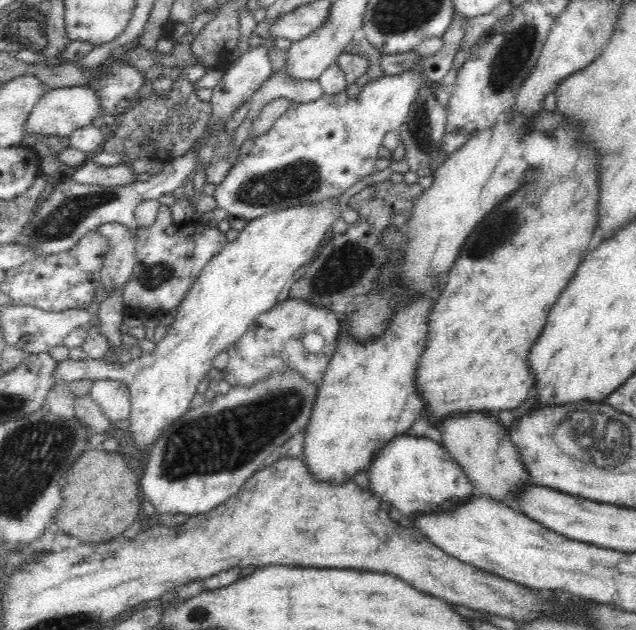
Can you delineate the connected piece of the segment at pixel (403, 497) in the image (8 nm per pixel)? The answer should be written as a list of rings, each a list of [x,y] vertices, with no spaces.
[[[412,433],[391,438],[372,457],[367,471],[369,489],[399,510],[403,519],[418,513],[443,511],[457,507],[472,496],[472,481],[439,441]]]

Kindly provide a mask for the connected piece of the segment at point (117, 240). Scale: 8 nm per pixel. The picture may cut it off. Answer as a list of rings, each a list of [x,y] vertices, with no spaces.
[[[104,223],[97,228],[97,234],[107,240],[108,250],[104,257],[103,267],[101,268],[101,283],[105,286],[105,294],[112,288],[124,288],[124,282],[128,283],[130,274],[134,270],[135,262],[135,236],[128,227],[122,223]]]

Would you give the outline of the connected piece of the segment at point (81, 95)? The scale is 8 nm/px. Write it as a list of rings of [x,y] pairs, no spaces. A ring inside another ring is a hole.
[[[72,86],[64,88],[53,88],[44,92],[40,100],[32,108],[26,124],[24,124],[24,134],[34,132],[36,134],[56,134],[59,137],[69,137],[74,130],[92,125],[95,118],[103,116],[100,107],[100,97],[96,89],[86,86]]]

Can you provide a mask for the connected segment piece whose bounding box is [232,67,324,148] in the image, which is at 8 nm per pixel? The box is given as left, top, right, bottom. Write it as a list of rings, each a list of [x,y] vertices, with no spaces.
[[[283,67],[281,71],[273,73],[262,86],[249,98],[248,112],[240,125],[233,131],[232,145],[240,148],[244,140],[250,137],[252,122],[260,114],[263,106],[271,100],[284,97],[296,104],[312,102],[324,94],[321,84],[314,80],[296,79]]]

